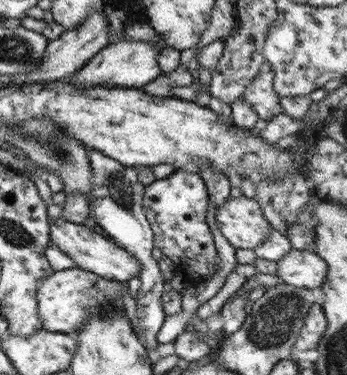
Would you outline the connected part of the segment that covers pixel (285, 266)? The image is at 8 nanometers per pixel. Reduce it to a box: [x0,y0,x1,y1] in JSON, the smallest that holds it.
[274,249,326,290]

